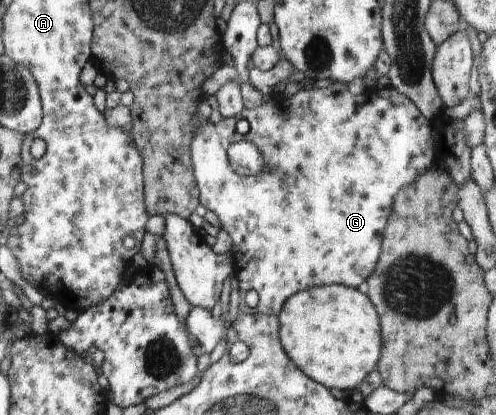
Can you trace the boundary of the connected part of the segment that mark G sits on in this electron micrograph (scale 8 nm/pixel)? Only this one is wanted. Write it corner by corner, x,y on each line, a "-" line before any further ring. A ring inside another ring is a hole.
333,82
327,88
301,90
291,97
283,97
281,94
271,96
273,97
269,101
265,101
258,107
243,108
239,114
223,118
217,123
209,120
204,127
196,129
190,143
190,156
197,187
200,191
200,203
205,209
215,212
220,221
220,228
225,229
231,236
232,247
229,252
232,254
234,274
239,282
239,295
243,299
247,291
253,289
253,291
257,291
259,296
259,302
254,309
251,309
242,300
238,305
240,311
244,314
257,313
277,316
287,299
295,292
311,286
339,284
350,288
364,288
361,287
361,283
373,273
381,251
383,229
385,229
385,221
390,216
394,197
404,187
411,185
418,175
425,174
433,165
435,150
431,121
423,117
415,104
407,96
395,90
393,86
387,86
382,90
378,87
368,88
363,94
356,96
349,92
345,83
-
240,119
245,119
250,125
249,131
243,135
235,130
235,124
-
242,139
254,143
265,160
265,169
259,175
240,176
231,169
226,148

